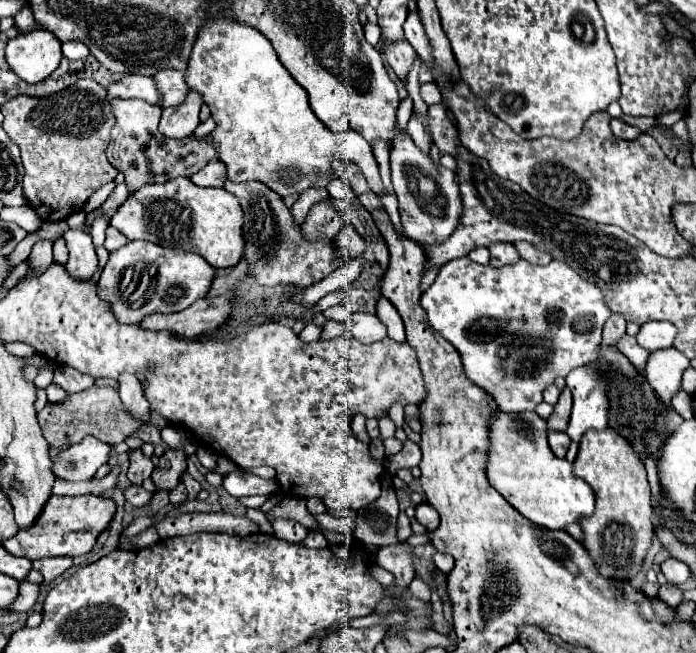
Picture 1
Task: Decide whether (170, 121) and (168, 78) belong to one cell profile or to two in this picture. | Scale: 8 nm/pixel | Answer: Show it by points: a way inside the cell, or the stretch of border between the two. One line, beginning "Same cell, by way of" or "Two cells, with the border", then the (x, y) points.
Two cells, with the border (163, 108), (177, 106), (178, 104), (181, 104), (185, 100), (185, 97), (188, 95), (190, 88)

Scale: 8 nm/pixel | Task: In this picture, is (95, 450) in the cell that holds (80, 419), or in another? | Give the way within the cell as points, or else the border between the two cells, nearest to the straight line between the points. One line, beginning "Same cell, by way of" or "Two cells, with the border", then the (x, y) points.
Two cells, with the border (60, 450), (76, 445), (85, 435), (94, 435), (97, 439), (111, 446)

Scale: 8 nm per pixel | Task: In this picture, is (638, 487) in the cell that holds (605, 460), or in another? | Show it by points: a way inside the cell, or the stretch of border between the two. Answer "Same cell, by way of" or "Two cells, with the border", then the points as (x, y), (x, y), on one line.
Same cell, by way of (622, 473)

